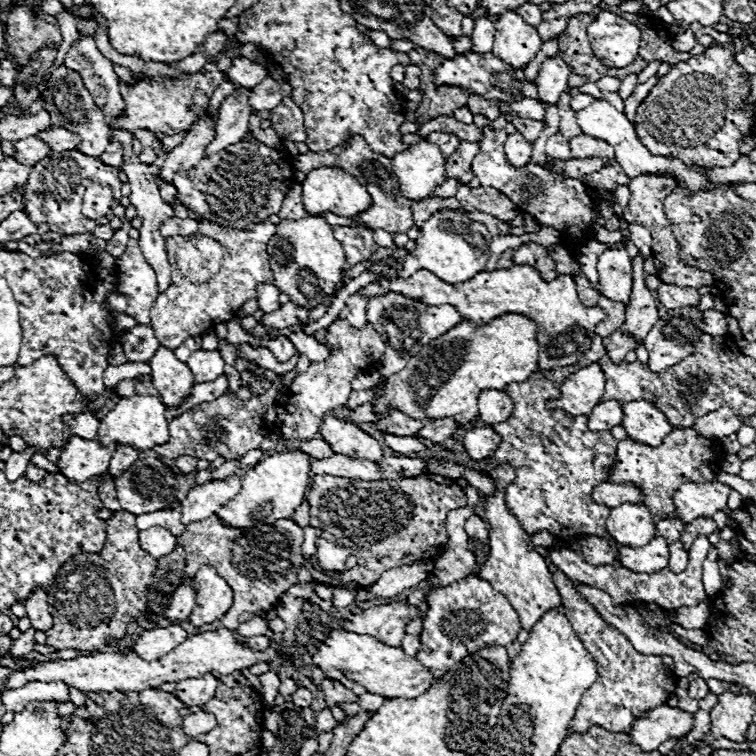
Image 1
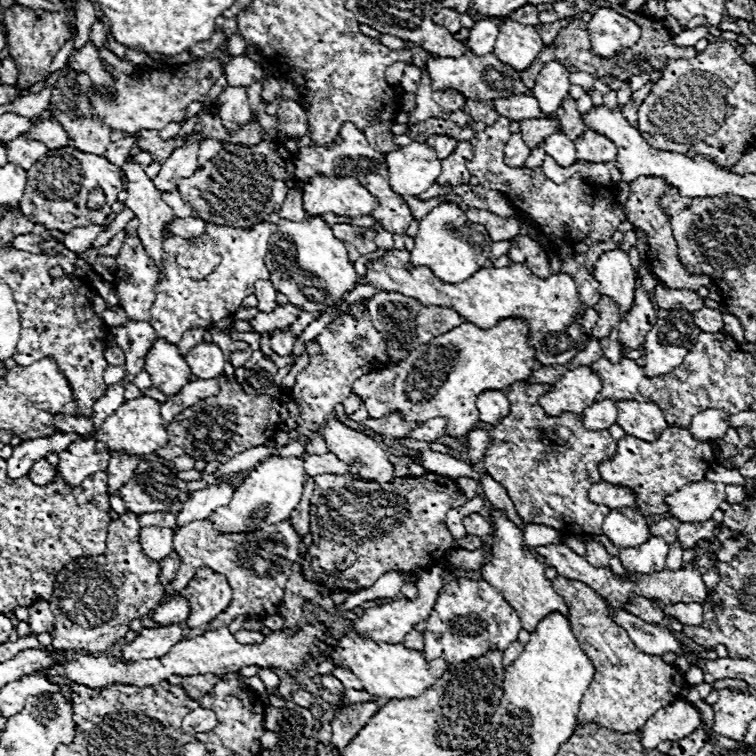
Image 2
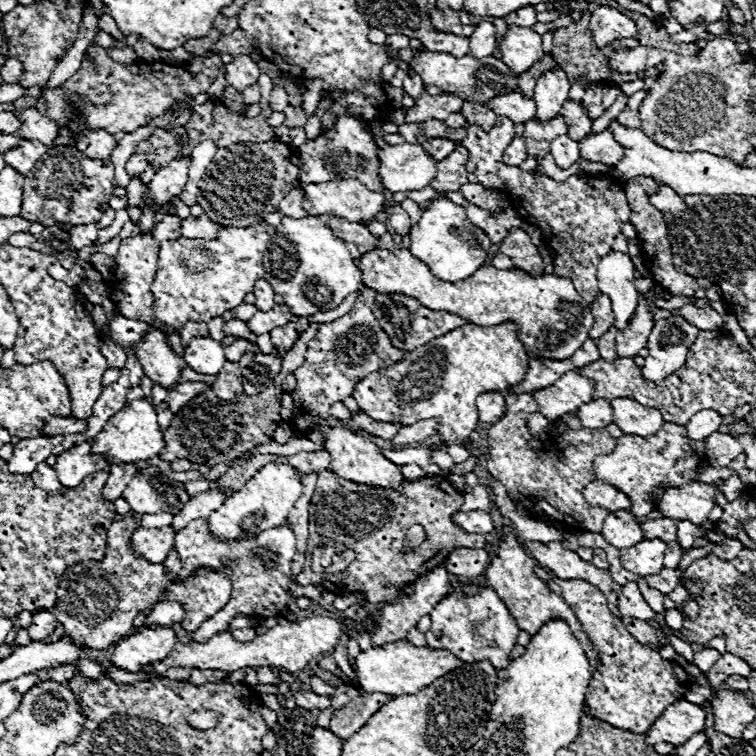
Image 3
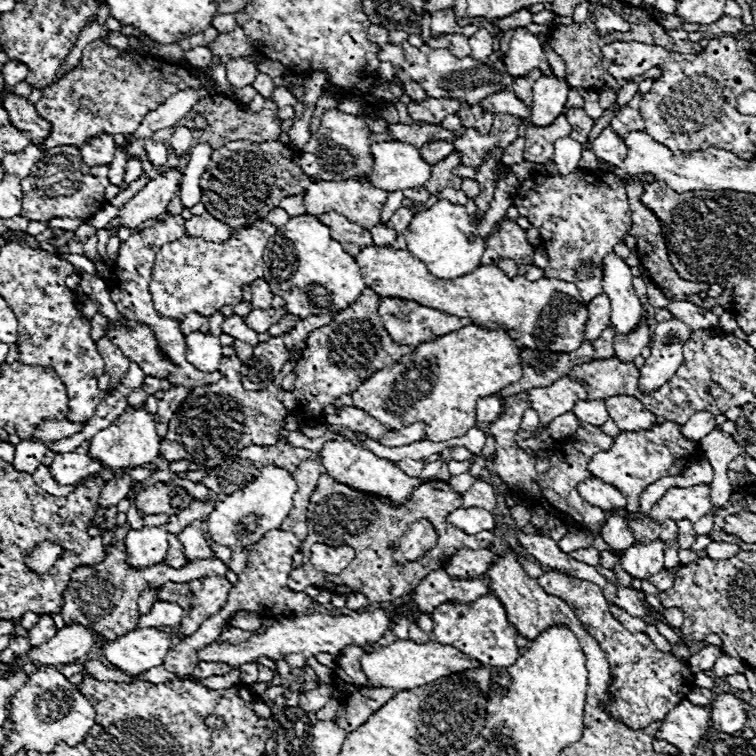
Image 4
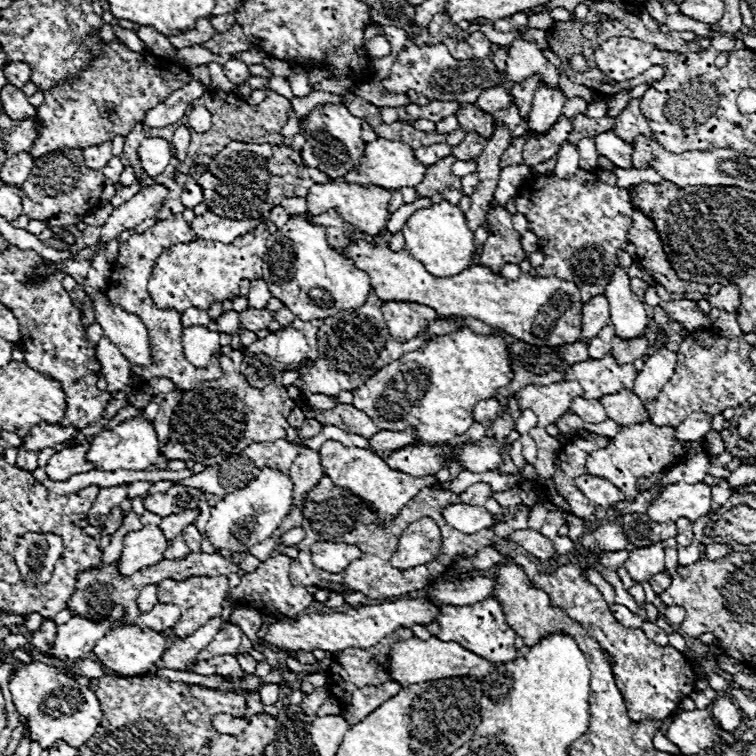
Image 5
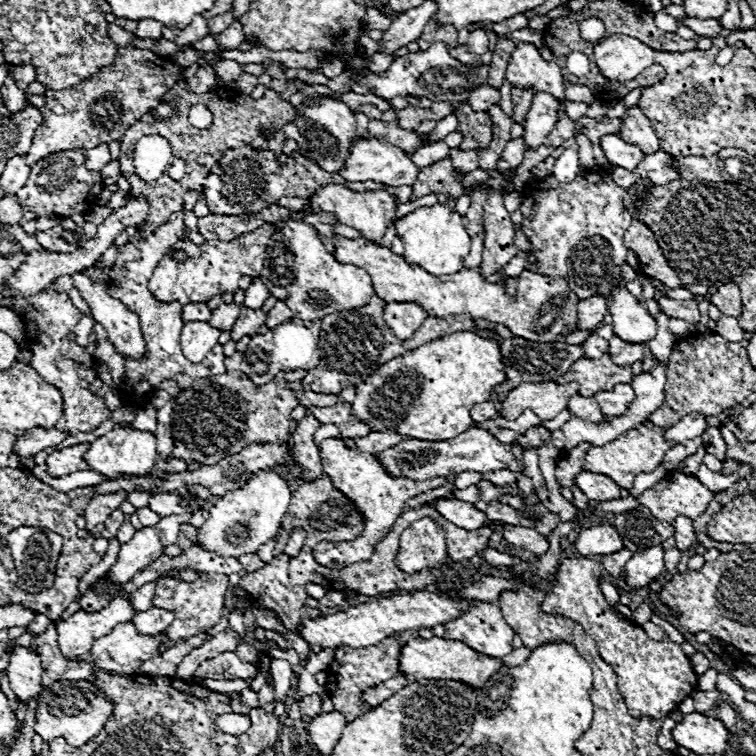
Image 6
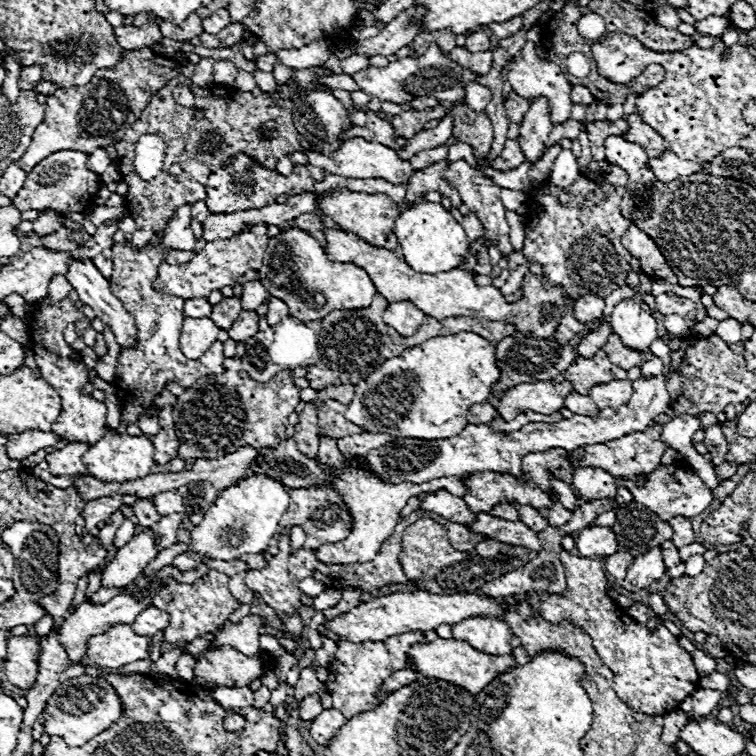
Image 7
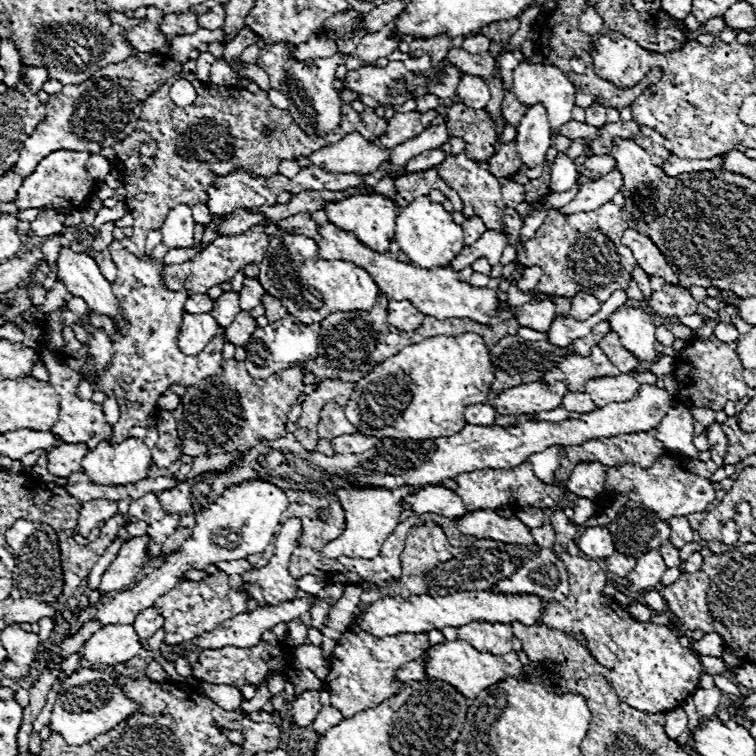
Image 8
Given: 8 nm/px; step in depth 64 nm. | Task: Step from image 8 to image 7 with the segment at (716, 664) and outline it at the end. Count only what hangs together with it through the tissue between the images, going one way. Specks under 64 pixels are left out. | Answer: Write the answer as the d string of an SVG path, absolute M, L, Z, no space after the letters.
M694 650L694 652L692 652L692 658L694 658L694 666L696 666L696 670L700 672L700 676L708 676L710 672L716 670L714 658L710 658L708 654L704 654L702 650Z

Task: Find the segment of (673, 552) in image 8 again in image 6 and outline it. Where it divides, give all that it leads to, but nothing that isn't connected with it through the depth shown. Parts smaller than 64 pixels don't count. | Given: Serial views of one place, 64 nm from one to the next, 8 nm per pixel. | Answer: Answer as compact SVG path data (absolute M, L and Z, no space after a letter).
M668 538L662 542L662 548L664 548L664 564L666 564L666 570L668 572L676 572L676 566L678 566L678 560L680 560L680 550L676 548L674 544L674 538Z

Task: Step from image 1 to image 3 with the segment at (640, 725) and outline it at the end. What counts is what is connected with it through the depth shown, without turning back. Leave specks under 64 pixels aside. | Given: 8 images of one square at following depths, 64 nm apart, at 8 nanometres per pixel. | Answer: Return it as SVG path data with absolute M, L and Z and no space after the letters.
M684 698L668 706L656 722L646 732L646 744L654 746L658 742L684 744L690 736L704 730L706 714L700 706L692 706Z

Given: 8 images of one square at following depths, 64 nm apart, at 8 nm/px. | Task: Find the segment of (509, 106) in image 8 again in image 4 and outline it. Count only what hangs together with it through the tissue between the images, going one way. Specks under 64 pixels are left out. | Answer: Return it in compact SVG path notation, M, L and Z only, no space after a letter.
M532 70L530 74L526 74L526 76L522 76L522 78L516 78L514 84L512 84L512 92L514 92L522 102L532 104L532 86L534 86L534 82L536 82L540 76L542 76L540 70Z

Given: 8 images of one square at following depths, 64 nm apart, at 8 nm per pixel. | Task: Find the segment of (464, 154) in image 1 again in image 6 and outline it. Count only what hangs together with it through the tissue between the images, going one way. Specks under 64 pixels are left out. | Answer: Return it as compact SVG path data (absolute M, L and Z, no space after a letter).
M444 158L420 170L418 180L412 186L412 200L426 196L426 194L450 194L454 198L464 194L460 180L454 176L450 158Z

